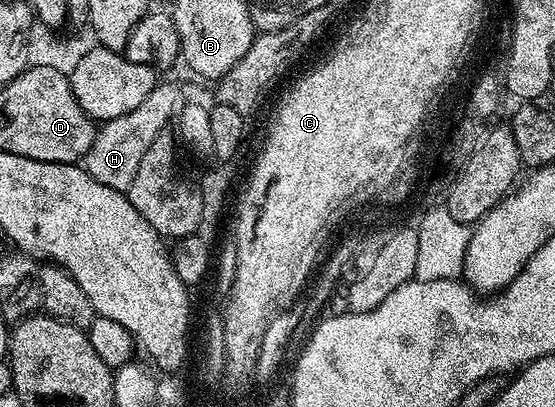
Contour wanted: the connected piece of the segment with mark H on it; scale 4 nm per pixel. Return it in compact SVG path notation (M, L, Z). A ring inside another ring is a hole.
M160 82L154 90L150 90L150 98L146 98L142 106L130 110L130 114L122 114L122 118L103 121L97 127L90 150L84 155L84 169L98 182L102 182L102 186L127 193L138 174L138 162L142 162L142 154L146 154L146 150L150 150L152 143L167 129L164 127L167 126L168 119L173 119L179 96L180 92L174 85Z

